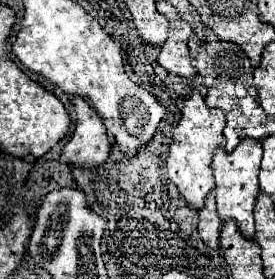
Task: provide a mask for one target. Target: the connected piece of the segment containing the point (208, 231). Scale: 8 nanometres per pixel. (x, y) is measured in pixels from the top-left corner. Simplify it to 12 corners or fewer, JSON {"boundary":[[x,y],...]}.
{"boundary":[[214,193],[198,211],[198,233],[210,247],[218,247],[222,221]]}

